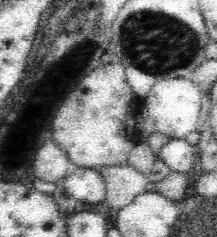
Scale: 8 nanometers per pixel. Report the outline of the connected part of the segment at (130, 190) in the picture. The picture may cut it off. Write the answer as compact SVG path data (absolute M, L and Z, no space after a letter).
M113 165L93 169L101 173L106 185L108 207L112 212L129 205L133 197L145 192L148 177L131 165Z

